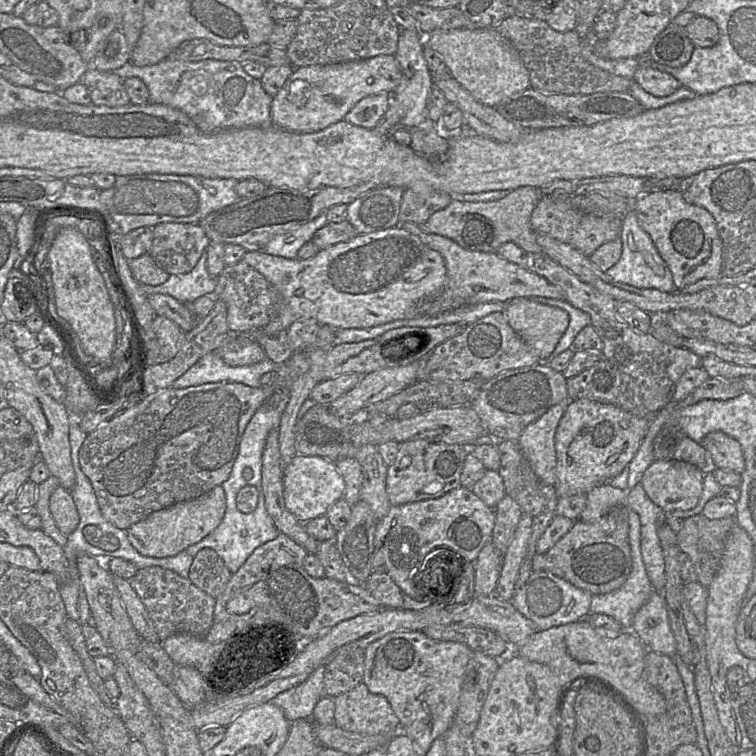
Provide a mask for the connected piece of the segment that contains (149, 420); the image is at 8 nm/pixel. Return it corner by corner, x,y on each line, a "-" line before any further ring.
295,352
293,356
282,365
276,368
275,379
272,384
254,388
243,383
217,382
205,383
183,389
172,387
160,389
153,396
150,396
136,405
127,408
122,413
117,413
110,420
102,423
96,430
89,433
79,451
80,466
84,474
89,478
93,486
97,502
103,517
120,529
127,530
135,523
143,520
151,513
170,507
174,504
185,502
197,498
214,487
225,482
231,473
234,462
239,453
241,438
250,419
255,412
280,388
289,389
290,384
302,374
310,370
309,353

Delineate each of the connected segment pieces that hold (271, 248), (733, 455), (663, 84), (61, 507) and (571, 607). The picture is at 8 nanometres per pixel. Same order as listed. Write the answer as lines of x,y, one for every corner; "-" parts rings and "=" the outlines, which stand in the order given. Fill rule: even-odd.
322,213
296,230
274,237
262,251
286,259
297,259
300,248
310,242
314,233
328,223
325,213
=
722,431
708,433
701,441
716,468
741,474
745,468
745,458
740,443
=
641,64
635,71
632,80
655,97
666,97
681,86
675,77
655,69
650,64
=
62,486
50,496
50,511
59,530
68,536
79,524
79,513
71,492
=
543,569
532,571
526,583
514,592
510,601
524,617
535,624
537,631
542,631
585,618
589,613
591,599
590,592

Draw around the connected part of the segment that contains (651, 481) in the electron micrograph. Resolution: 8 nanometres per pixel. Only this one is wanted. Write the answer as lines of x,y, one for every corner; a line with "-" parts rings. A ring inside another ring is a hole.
654,461
644,472
640,484
646,495
665,513
690,510
699,500
704,473
684,461

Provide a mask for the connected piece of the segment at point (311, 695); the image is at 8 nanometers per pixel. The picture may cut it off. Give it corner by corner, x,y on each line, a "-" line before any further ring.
319,666
303,683
278,694
269,702
282,709
290,723
298,719
311,719
316,704
327,696
324,673
325,666

